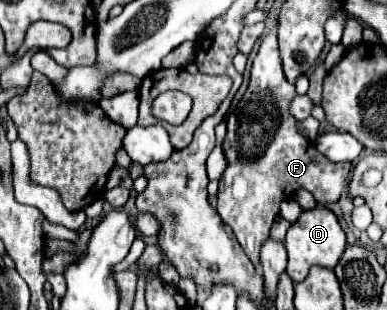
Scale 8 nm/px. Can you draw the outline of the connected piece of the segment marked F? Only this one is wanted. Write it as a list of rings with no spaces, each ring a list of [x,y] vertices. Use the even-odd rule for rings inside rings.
[[[278,23],[268,33],[252,63],[250,85],[234,113],[228,117],[228,133],[222,149],[228,159],[228,169],[220,179],[218,215],[232,227],[240,247],[260,273],[260,245],[270,235],[270,227],[280,213],[280,203],[290,199],[298,189],[306,189],[320,205],[336,203],[350,181],[352,163],[328,161],[316,145],[296,129],[296,119],[290,115],[290,101],[296,97],[294,85],[286,81],[278,51]]]

